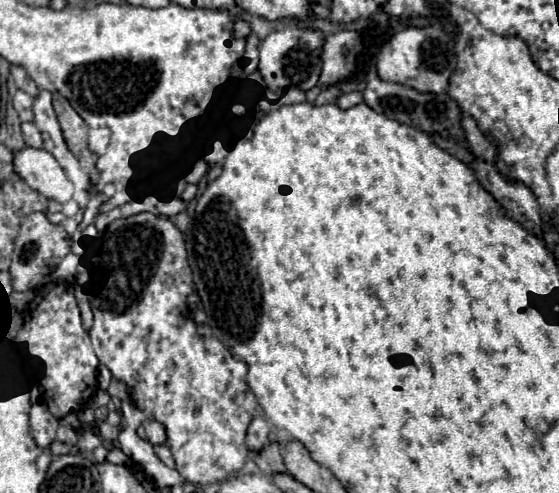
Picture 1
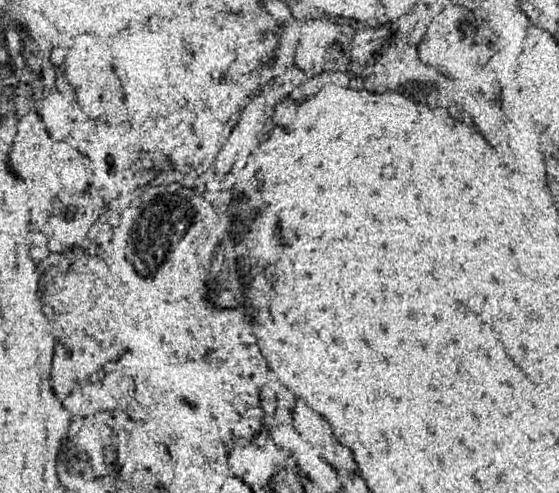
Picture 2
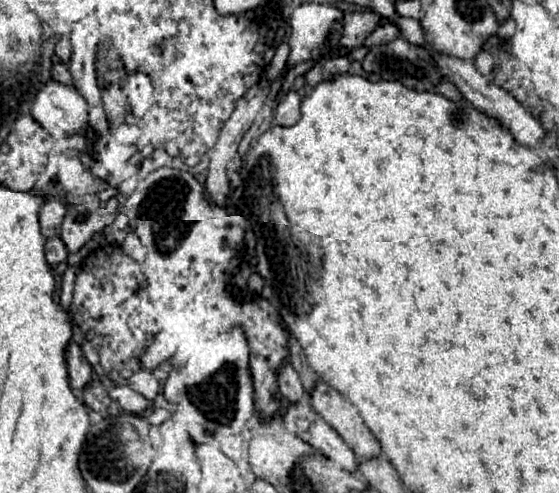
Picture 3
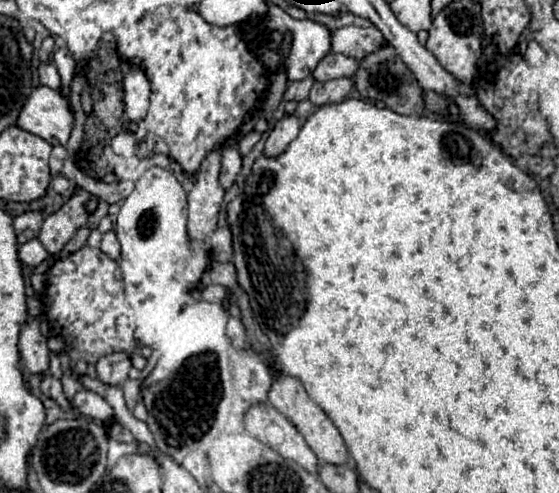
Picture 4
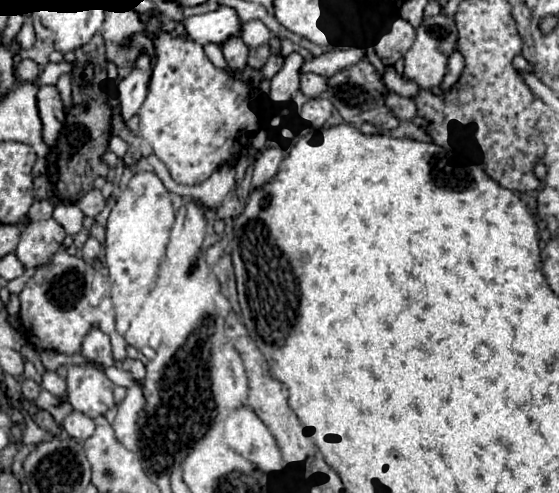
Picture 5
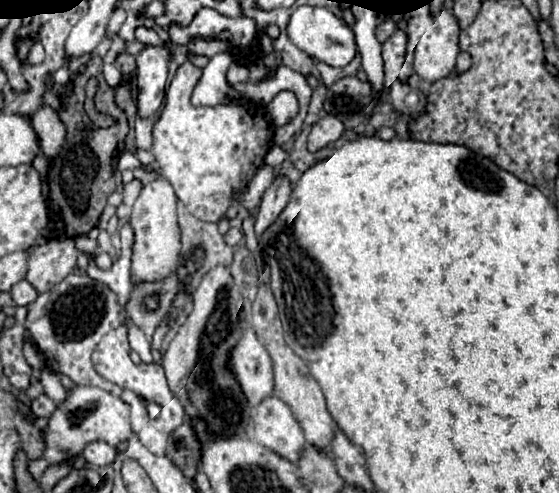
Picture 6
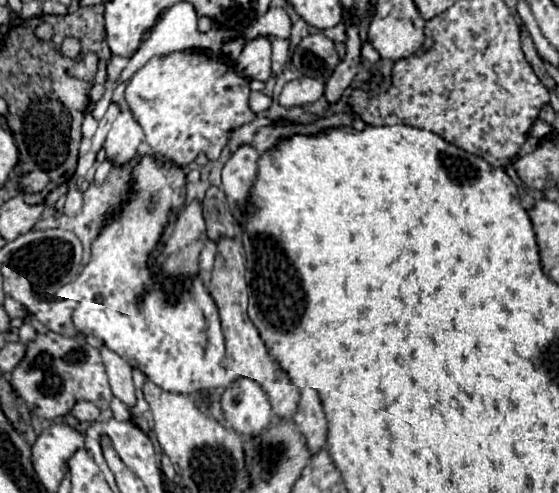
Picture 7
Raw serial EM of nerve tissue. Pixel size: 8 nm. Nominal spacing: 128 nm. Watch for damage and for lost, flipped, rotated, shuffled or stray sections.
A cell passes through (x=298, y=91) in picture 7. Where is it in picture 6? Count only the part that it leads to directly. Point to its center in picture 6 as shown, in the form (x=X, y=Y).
(x=326, y=130)

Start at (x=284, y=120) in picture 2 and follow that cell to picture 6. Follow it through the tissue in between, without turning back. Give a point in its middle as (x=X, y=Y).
(x=274, y=200)

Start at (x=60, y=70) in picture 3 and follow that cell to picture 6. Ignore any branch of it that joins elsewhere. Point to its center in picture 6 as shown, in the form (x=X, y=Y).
(x=5, y=55)

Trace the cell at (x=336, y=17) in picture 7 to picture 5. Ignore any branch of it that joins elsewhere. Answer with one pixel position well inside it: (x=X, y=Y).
(x=302, y=11)

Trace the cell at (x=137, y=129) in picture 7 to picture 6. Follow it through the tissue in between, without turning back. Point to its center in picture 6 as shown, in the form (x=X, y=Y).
(x=156, y=248)

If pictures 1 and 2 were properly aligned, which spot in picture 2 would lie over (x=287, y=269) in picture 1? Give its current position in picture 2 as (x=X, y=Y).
(x=321, y=248)

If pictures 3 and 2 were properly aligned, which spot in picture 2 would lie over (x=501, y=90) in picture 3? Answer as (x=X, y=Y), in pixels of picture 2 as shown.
(x=493, y=109)

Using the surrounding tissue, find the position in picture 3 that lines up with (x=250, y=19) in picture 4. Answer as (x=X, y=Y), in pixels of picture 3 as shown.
(x=250, y=14)

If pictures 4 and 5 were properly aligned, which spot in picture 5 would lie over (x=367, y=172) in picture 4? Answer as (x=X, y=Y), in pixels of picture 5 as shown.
(x=351, y=183)

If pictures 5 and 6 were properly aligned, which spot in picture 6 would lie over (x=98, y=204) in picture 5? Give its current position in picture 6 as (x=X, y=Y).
(x=107, y=224)

